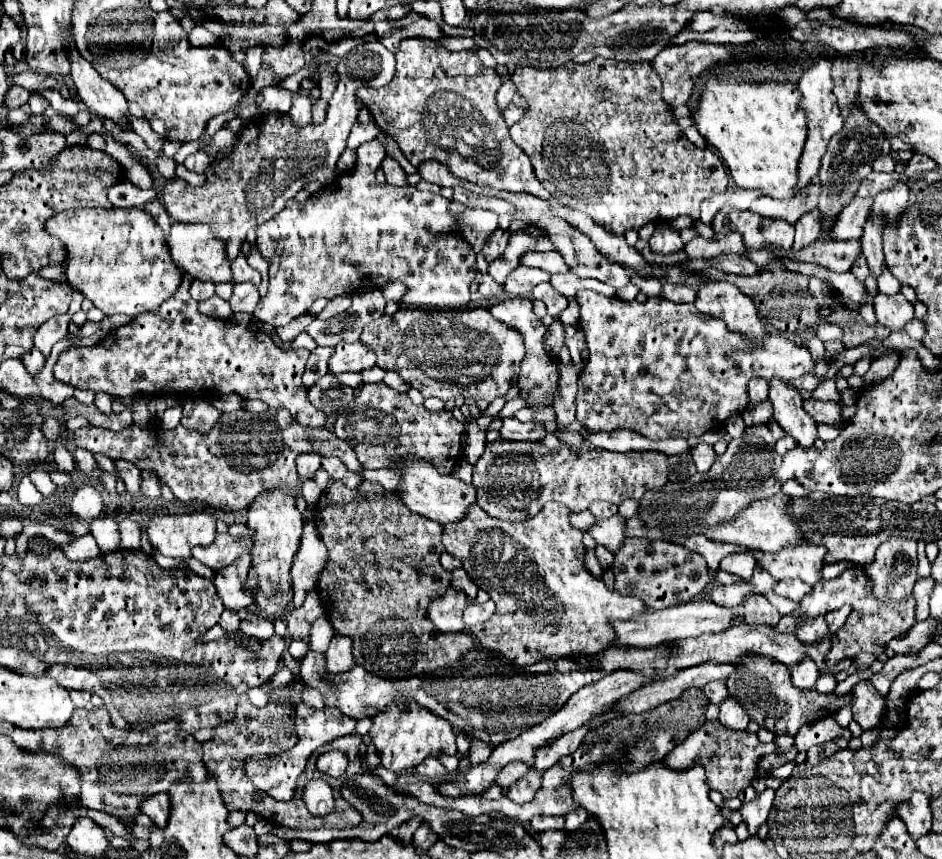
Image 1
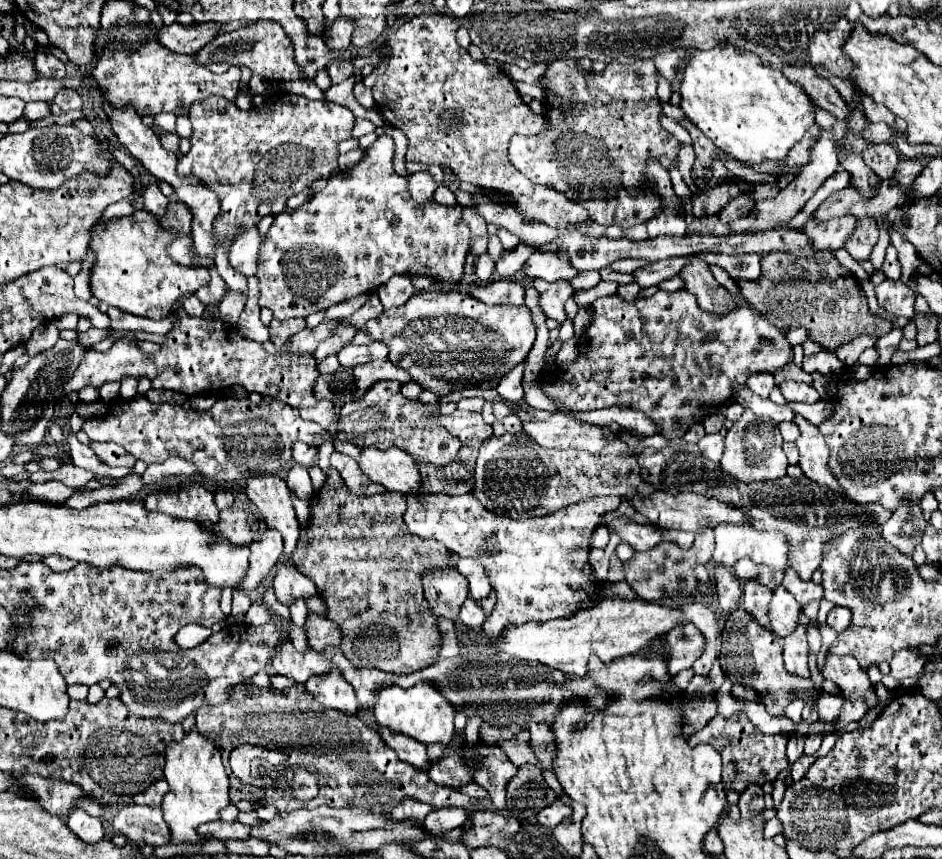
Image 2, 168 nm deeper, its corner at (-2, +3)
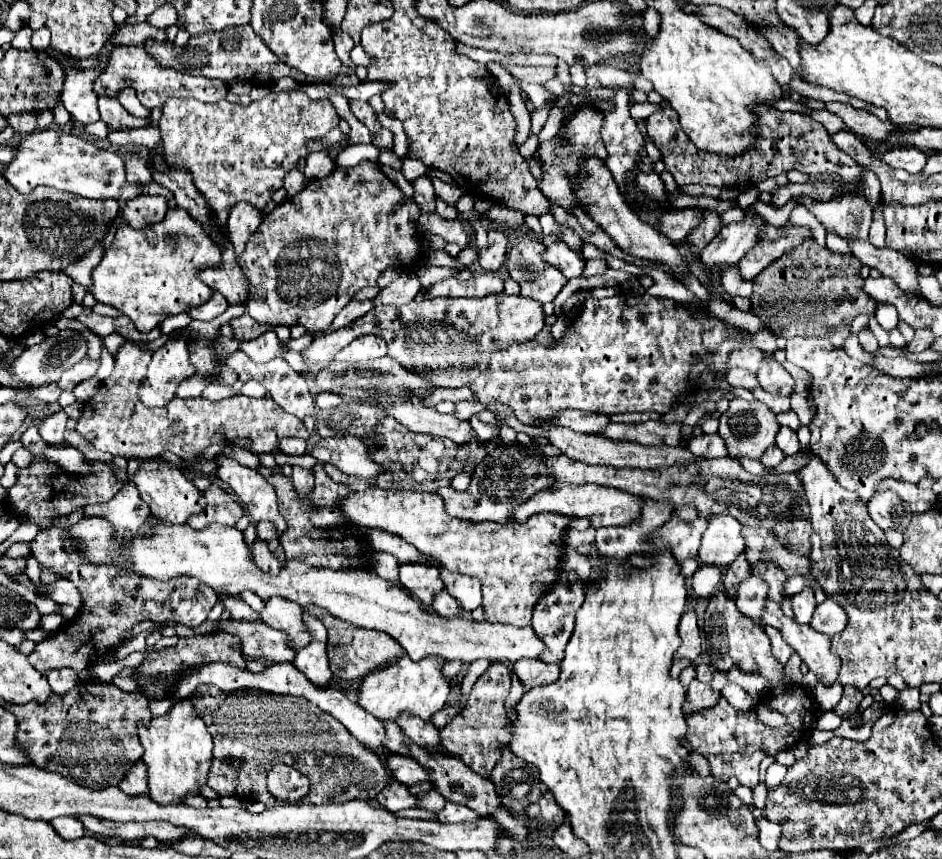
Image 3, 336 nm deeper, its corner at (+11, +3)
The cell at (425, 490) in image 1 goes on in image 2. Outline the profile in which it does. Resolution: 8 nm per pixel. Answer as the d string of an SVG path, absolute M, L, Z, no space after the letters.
M377 447L361 449L357 459L359 469L387 491L399 491L403 495L421 495L421 475L413 463L413 457L405 451L391 447L381 451Z

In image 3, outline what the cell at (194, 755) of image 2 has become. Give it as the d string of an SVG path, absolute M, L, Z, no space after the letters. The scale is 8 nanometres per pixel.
M190 701L176 703L164 717L154 717L150 727L138 727L144 747L142 761L148 767L150 799L156 803L182 803L186 795L200 795L200 785L208 781L212 765L212 735L196 715Z

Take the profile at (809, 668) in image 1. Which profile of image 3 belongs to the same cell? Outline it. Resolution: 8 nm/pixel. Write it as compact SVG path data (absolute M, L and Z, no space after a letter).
M764 625L764 631L766 631L766 635L770 637L770 643L772 643L772 655L774 655L782 665L786 665L786 661L788 661L790 655L794 653L794 649L788 647L788 643L782 639L782 635L780 635L778 629L774 629L774 627L770 627L770 625Z

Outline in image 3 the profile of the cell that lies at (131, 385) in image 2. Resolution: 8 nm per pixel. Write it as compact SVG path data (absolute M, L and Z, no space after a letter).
M108 335L106 339L104 339L104 347L108 349L108 353L112 355L112 357L116 357L116 353L118 353L118 349L120 349L120 345L124 343L124 337L120 337L120 335Z

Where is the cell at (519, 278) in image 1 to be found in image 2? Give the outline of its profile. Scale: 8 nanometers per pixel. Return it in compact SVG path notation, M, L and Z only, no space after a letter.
M535 251L524 264L524 271L531 277L545 277L547 281L555 279L573 279L577 271L567 261L565 253L547 253Z

